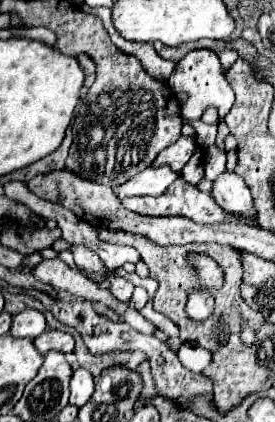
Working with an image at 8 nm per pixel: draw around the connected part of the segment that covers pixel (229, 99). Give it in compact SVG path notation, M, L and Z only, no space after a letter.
M192 50L176 64L174 72L168 80L172 92L174 94L184 92L188 96L188 100L182 104L182 110L180 110L182 118L186 118L186 120L200 118L204 114L204 110L210 108L210 106L214 106L218 110L220 118L224 118L228 114L228 110L234 104L234 92L224 78L224 70L222 70L222 64L220 64L220 58L218 58L216 52L212 52L212 50Z

